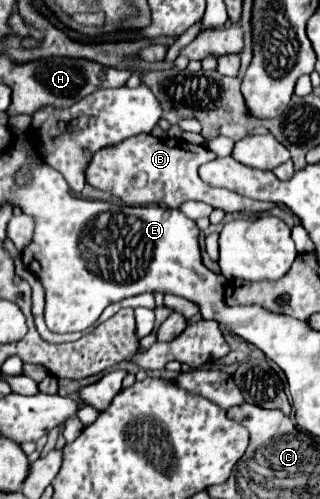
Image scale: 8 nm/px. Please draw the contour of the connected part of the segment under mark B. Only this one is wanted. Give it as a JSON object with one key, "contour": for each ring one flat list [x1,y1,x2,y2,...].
{"contour":[[138,134,122,140,116,146,106,146,98,150,90,162,88,182,98,190,118,196,126,206,158,204,166,208,178,208,186,200,200,200,210,204,212,208,222,208,226,212,264,212,276,206,272,202,244,198,224,188,212,190,212,186,204,184,198,176,198,166,214,158,216,154,212,154,204,146,188,144,178,138,156,138,152,134]]}

